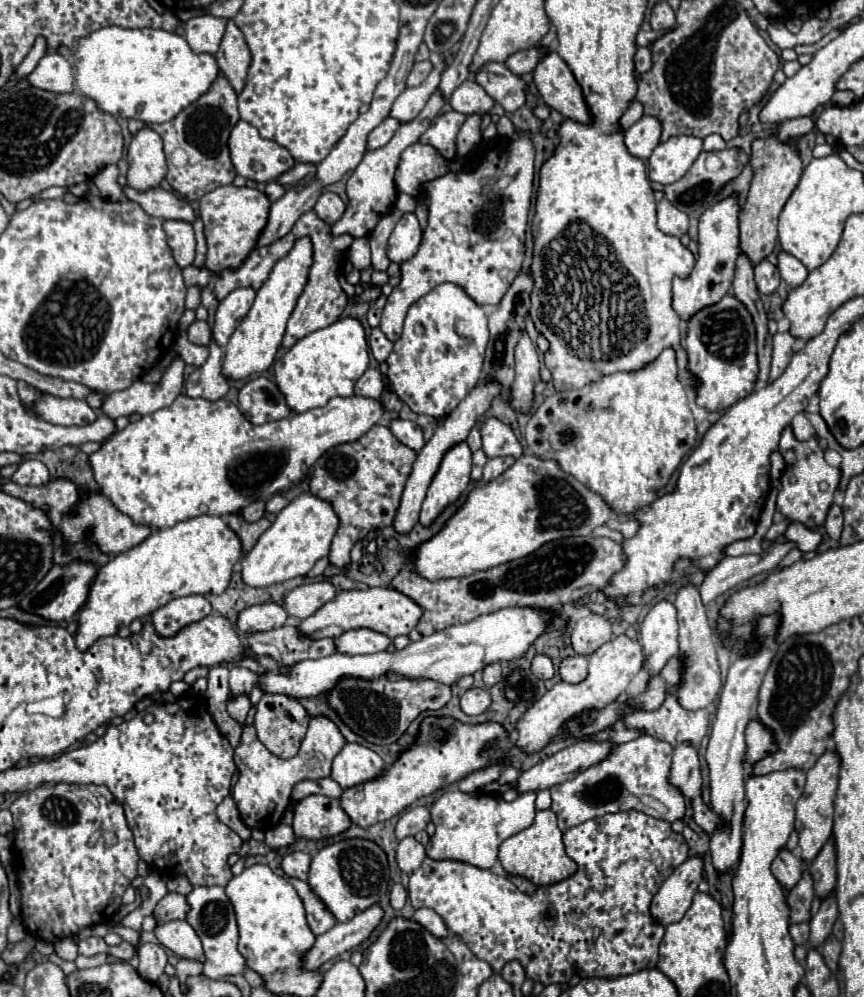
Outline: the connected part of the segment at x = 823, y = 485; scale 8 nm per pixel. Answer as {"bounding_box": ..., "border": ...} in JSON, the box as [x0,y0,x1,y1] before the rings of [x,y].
{"bounding_box":[776,426,840,526],"border":[[[790,426],[782,432],[780,438],[780,454],[784,456],[786,464],[790,464],[790,470],[782,476],[782,490],[778,492],[776,508],[788,516],[790,520],[796,520],[804,526],[818,526],[826,520],[828,508],[832,506],[834,492],[838,490],[840,482],[840,470],[832,468],[824,460],[824,450],[818,446],[818,440],[812,438],[808,442],[798,442],[790,430]]]}

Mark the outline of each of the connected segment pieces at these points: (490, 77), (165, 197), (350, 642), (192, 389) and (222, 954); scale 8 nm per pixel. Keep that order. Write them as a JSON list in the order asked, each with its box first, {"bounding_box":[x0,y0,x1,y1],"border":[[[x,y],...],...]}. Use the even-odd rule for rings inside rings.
[{"bounding_box":[474,62,526,112],"border":[[[488,62],[476,74],[474,80],[490,94],[506,112],[518,110],[526,102],[526,84],[520,76],[512,74],[502,62]]]},{"bounding_box":[118,176,196,222],"border":[[[120,176],[118,182],[124,186],[124,192],[130,200],[138,202],[146,214],[162,218],[162,220],[184,220],[184,222],[194,222],[196,214],[190,206],[190,202],[186,202],[184,198],[166,192],[162,188],[152,188],[146,192],[138,192],[126,186],[126,178]]]},{"bounding_box":[334,628,390,654],"border":[[[358,628],[338,636],[334,640],[334,646],[340,654],[372,654],[386,650],[390,646],[390,638],[368,628]]]},{"bounding_box":[186,342,228,400],"border":[[[210,342],[210,356],[204,366],[196,368],[186,380],[186,394],[192,398],[220,400],[228,392],[228,380],[222,376],[222,356],[224,350]]]},{"bounding_box":[186,886,244,980],"border":[[[206,886],[206,888],[194,888],[188,896],[186,902],[190,906],[186,914],[186,922],[194,926],[196,934],[202,940],[206,962],[204,962],[204,976],[210,980],[222,980],[226,976],[242,974],[244,972],[244,958],[238,952],[238,928],[236,928],[236,918],[234,918],[234,908],[230,904],[230,898],[226,896],[224,888],[220,886]]]}]

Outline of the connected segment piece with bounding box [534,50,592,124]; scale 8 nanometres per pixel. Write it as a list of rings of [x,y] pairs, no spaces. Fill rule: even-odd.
[[[548,50],[540,58],[538,66],[534,68],[534,84],[542,100],[550,108],[558,110],[564,118],[572,118],[582,124],[592,120],[574,74],[556,52]]]

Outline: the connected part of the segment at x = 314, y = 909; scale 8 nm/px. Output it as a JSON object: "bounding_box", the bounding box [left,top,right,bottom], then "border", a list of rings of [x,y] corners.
{"bounding_box":[284,874,336,936],"border":[[[284,874],[284,878],[296,888],[298,896],[302,898],[304,908],[306,908],[306,920],[308,920],[310,930],[312,930],[316,936],[320,936],[320,934],[324,934],[326,930],[330,930],[330,928],[336,924],[336,920],[334,920],[334,916],[326,910],[326,906],[322,904],[322,900],[312,892],[312,888],[308,886],[308,882],[298,880],[298,878],[290,878],[290,876],[286,876],[286,874]]]}

